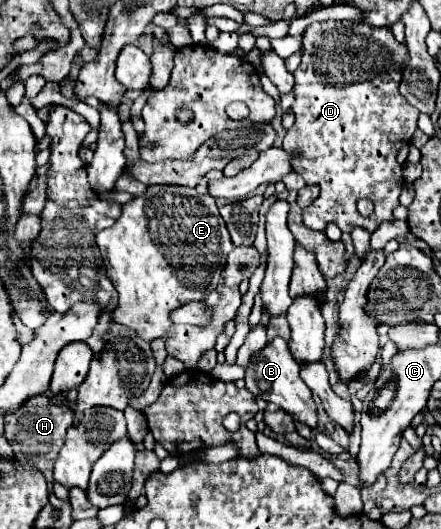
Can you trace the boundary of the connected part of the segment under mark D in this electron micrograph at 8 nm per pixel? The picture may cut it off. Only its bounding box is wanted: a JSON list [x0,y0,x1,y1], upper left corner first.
[283,21,419,233]

